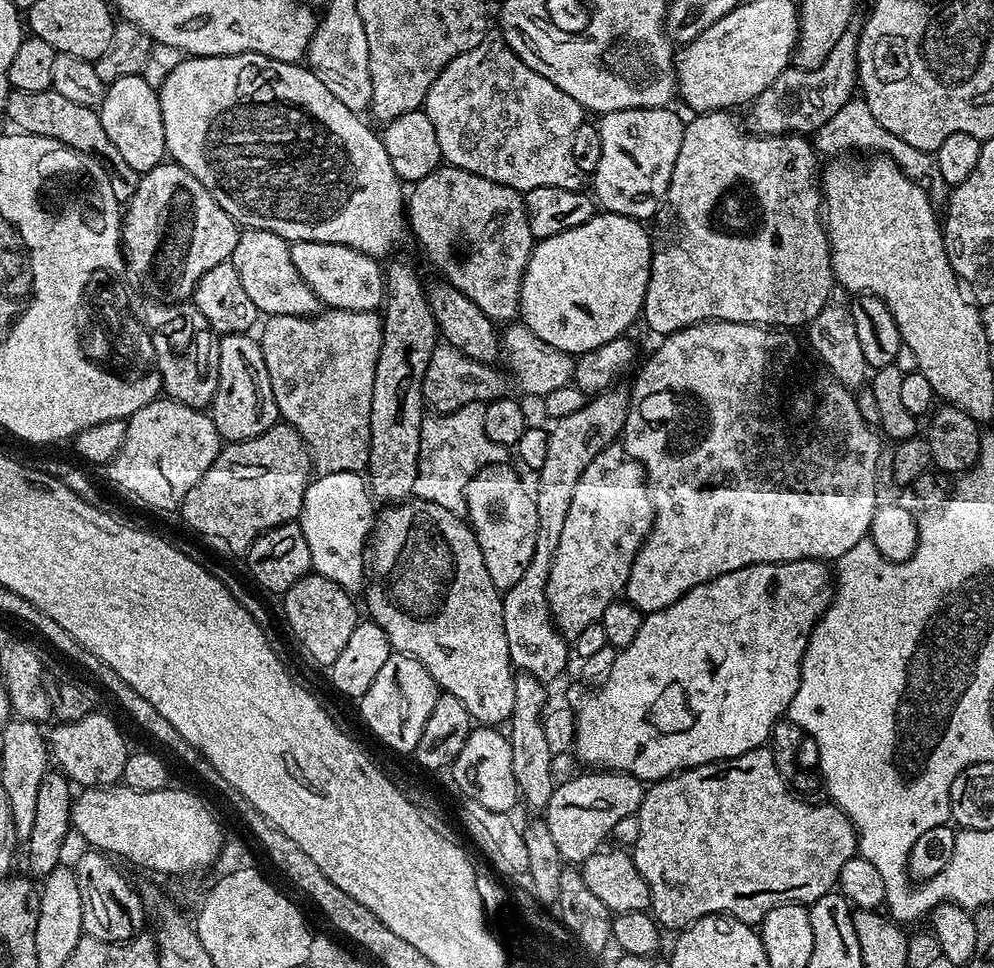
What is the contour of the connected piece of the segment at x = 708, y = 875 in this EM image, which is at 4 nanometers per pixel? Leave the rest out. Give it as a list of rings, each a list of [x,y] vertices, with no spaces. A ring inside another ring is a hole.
[[[765,746],[763,748],[755,748],[746,754],[742,754],[733,760],[721,760],[719,764],[704,764],[701,768],[687,768],[684,772],[678,772],[674,776],[668,777],[667,780],[657,780],[644,793],[644,800],[640,804],[640,811],[638,813],[638,821],[640,825],[636,828],[636,845],[630,848],[630,855],[634,866],[638,866],[638,874],[642,874],[642,878],[646,878],[646,886],[650,886],[650,898],[652,899],[652,906],[650,909],[651,915],[654,917],[661,929],[668,930],[668,928],[676,928],[675,930],[683,930],[689,924],[693,924],[695,920],[701,920],[704,916],[732,916],[736,920],[742,921],[744,924],[753,926],[759,925],[762,918],[766,918],[766,914],[770,914],[770,910],[774,910],[774,906],[782,906],[783,904],[803,904],[811,906],[818,898],[825,896],[827,892],[833,891],[837,887],[840,875],[842,874],[842,866],[846,866],[846,862],[850,862],[850,858],[857,855],[858,852],[858,837],[856,834],[856,827],[853,826],[852,820],[842,809],[836,807],[835,803],[827,802],[828,804],[807,804],[804,800],[796,800],[794,793],[788,789],[785,773],[778,770],[778,766],[774,762],[774,754],[771,747]]]

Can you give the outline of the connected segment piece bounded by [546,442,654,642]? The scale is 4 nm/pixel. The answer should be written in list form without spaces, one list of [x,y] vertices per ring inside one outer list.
[[[617,442],[602,450],[602,454],[598,454],[598,458],[594,458],[594,462],[590,462],[590,466],[582,470],[582,478],[578,486],[574,486],[574,498],[570,498],[566,526],[562,529],[558,554],[554,554],[546,586],[546,598],[552,620],[565,640],[575,642],[578,634],[582,634],[586,626],[597,623],[606,606],[610,606],[613,600],[623,593],[630,578],[630,570],[634,566],[634,558],[644,539],[650,534],[653,518],[654,506],[650,502],[644,467],[634,458],[630,458],[630,454],[626,454],[623,443]]]

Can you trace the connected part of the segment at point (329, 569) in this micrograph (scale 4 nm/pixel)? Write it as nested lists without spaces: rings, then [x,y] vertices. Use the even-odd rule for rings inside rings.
[[[361,473],[320,474],[309,483],[298,517],[302,534],[306,534],[306,546],[310,546],[310,558],[315,575],[330,578],[330,582],[342,586],[349,594],[356,594],[356,591],[359,593],[366,584],[366,545],[369,543],[378,515],[377,509],[372,509],[372,504],[374,505],[374,497]]]

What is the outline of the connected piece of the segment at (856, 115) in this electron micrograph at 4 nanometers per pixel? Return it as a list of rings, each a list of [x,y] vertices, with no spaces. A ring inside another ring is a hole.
[[[854,96],[848,100],[846,105],[842,106],[842,109],[838,110],[833,118],[830,118],[830,121],[824,123],[817,132],[813,133],[812,141],[817,153],[826,154],[825,156],[844,154],[847,153],[844,152],[846,150],[864,150],[868,152],[867,154],[887,155],[913,183],[924,188],[924,192],[927,193],[933,204],[940,206],[948,199],[950,186],[938,169],[935,155],[907,145],[902,139],[886,130],[871,113],[870,106],[863,97]]]

